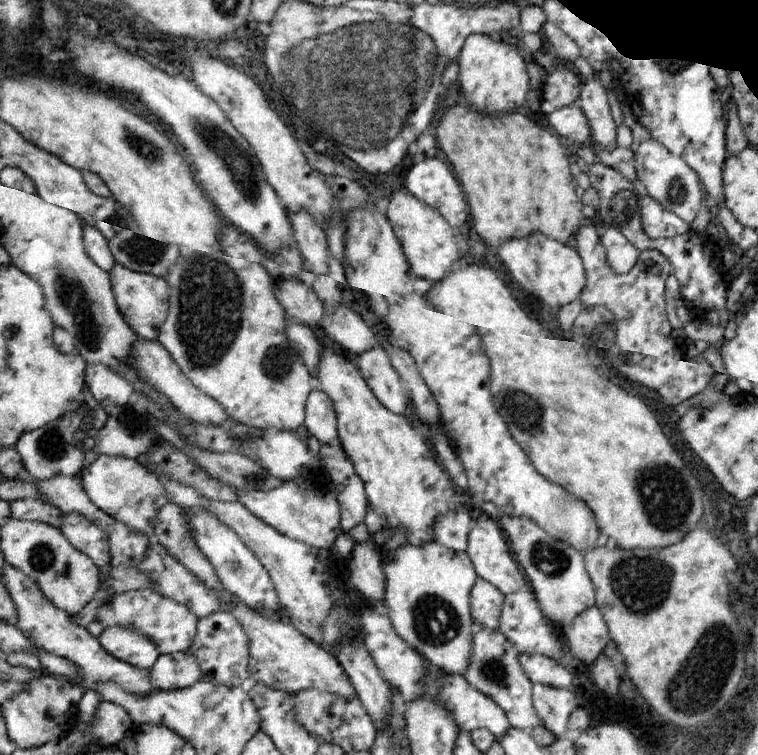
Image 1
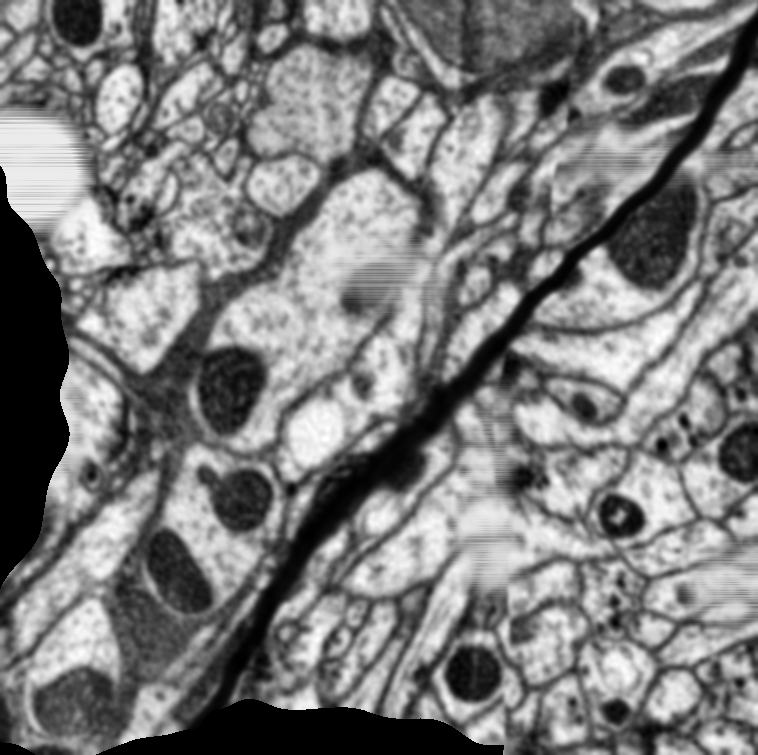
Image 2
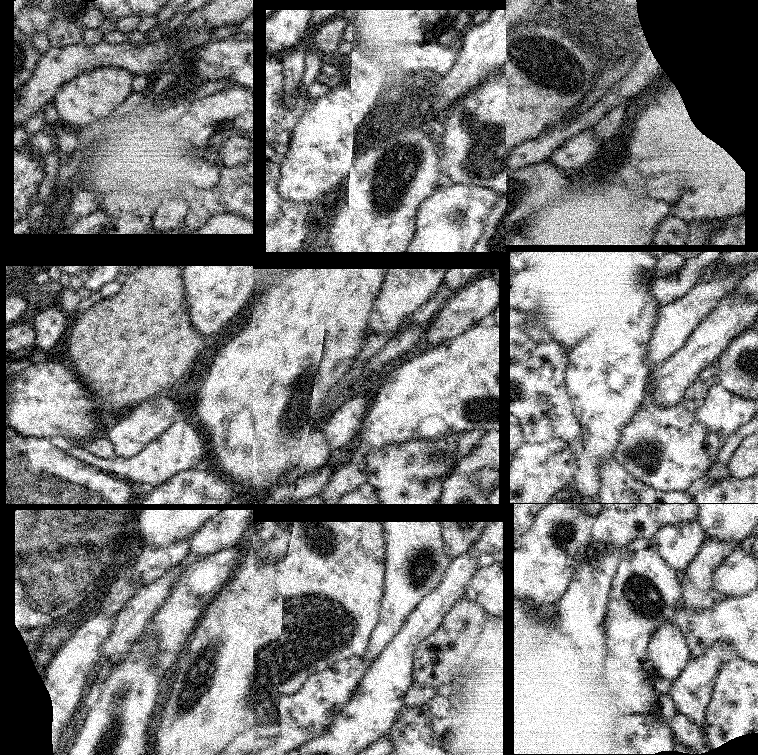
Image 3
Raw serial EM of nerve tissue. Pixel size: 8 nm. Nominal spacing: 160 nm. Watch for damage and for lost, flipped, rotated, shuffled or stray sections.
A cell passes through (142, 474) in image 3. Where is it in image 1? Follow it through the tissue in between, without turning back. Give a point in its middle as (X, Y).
(427, 239)

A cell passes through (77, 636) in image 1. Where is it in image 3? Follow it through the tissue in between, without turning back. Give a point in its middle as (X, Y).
(697, 580)

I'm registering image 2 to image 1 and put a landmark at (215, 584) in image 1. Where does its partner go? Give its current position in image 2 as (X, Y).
(632, 536)

